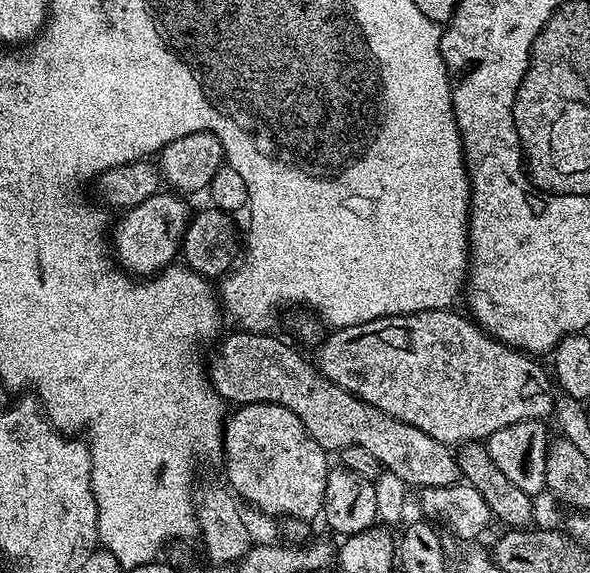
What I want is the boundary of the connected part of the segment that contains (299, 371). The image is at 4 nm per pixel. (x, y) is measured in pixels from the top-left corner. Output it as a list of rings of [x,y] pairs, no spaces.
[[[235,333],[239,334],[224,337],[218,343],[219,351],[209,358],[211,386],[224,403],[235,402],[236,407],[241,407],[264,402],[289,408],[322,450],[342,452],[347,446],[365,448],[373,452],[382,469],[393,472],[411,488],[441,488],[460,481],[459,465],[444,442],[425,436],[421,428],[383,414],[373,404],[333,384],[333,380],[320,374],[318,365],[310,366],[289,343],[274,338],[274,333]]]

